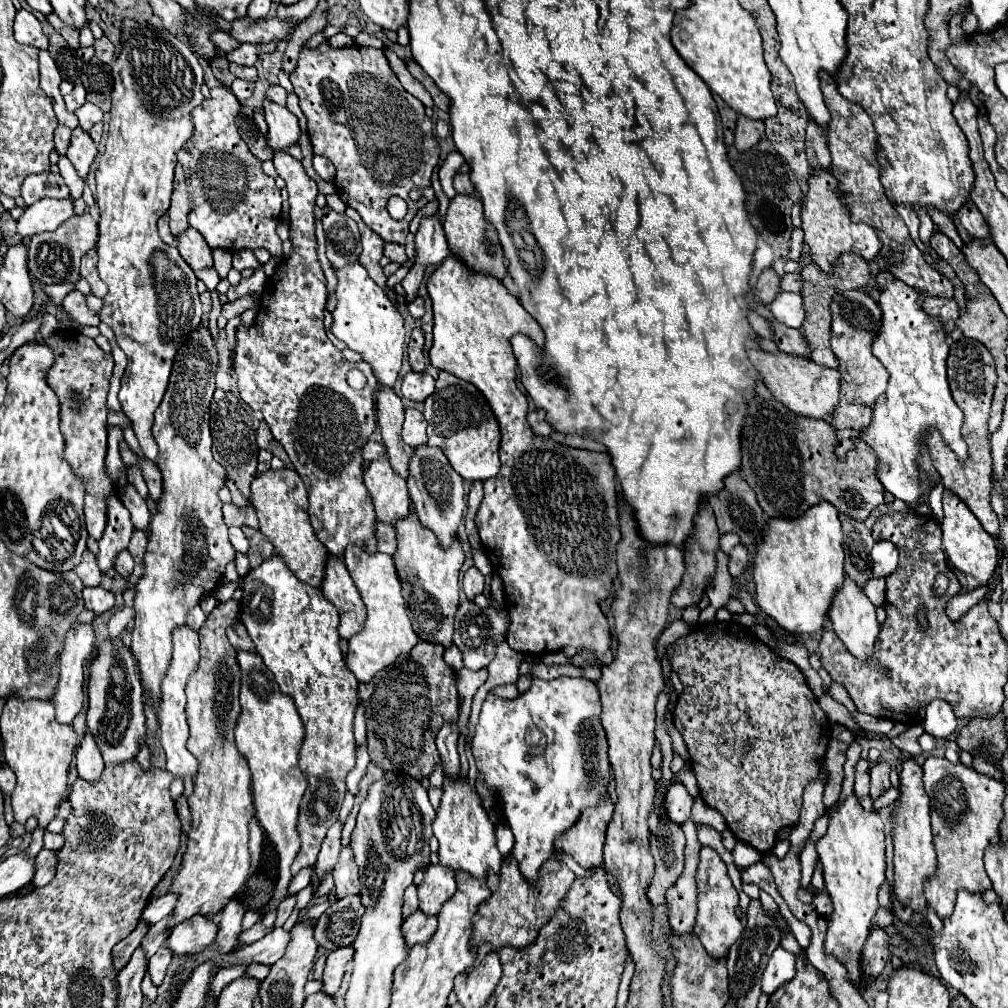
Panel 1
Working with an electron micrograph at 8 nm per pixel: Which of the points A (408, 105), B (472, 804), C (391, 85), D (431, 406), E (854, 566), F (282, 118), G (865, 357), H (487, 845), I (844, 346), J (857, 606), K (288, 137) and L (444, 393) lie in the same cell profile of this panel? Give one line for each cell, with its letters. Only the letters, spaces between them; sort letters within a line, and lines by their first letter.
A C
B H
D L
E
F K
G I
J

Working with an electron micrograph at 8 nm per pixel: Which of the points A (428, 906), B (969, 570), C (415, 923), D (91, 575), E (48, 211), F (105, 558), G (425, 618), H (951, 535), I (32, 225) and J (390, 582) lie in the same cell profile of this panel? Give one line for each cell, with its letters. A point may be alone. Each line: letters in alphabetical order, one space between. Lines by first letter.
A
B H
C
D
E I
F
G
J

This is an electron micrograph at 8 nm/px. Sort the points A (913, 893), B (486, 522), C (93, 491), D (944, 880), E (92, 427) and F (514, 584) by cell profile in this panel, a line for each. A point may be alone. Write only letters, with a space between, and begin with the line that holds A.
A
B F
C E
D

